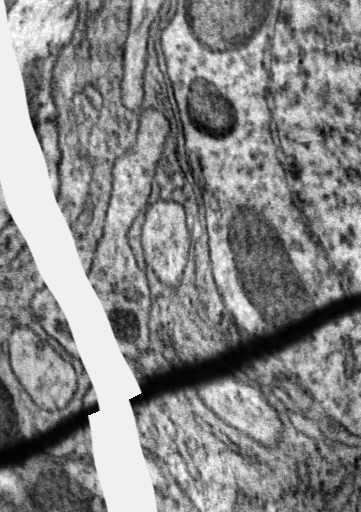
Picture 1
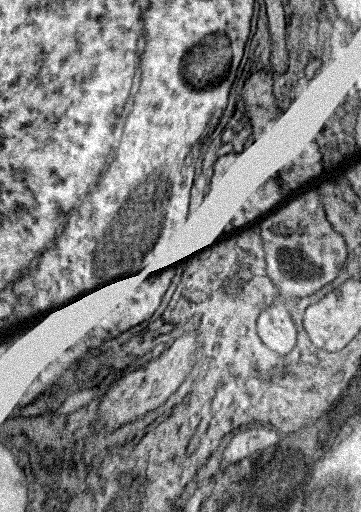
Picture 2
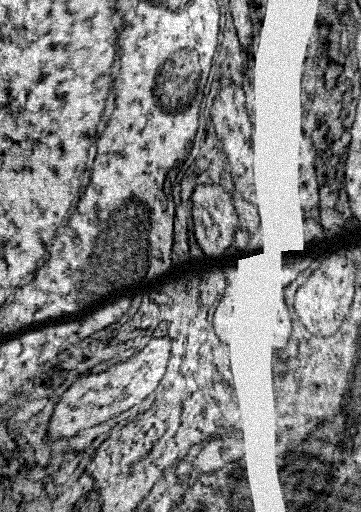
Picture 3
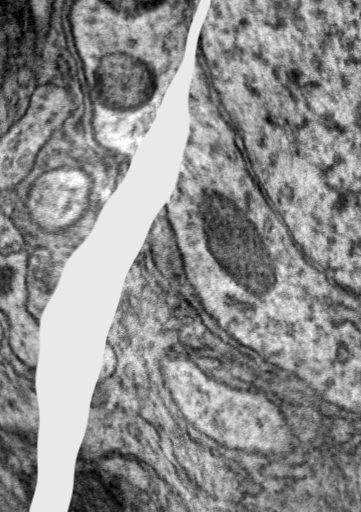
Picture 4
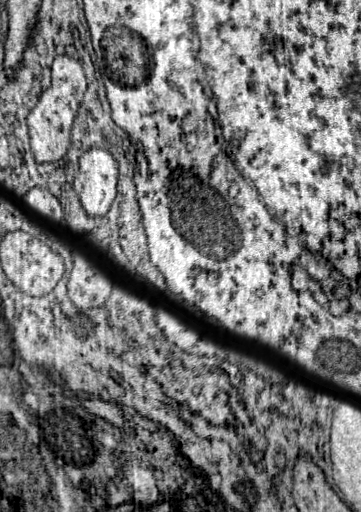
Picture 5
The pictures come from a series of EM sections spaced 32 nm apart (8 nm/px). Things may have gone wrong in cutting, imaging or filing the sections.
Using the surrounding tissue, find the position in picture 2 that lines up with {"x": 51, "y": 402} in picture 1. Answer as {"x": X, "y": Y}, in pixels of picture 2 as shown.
{"x": 326, "y": 344}

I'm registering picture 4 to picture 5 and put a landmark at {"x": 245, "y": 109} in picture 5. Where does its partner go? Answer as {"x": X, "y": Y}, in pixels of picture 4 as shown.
{"x": 269, "y": 144}

